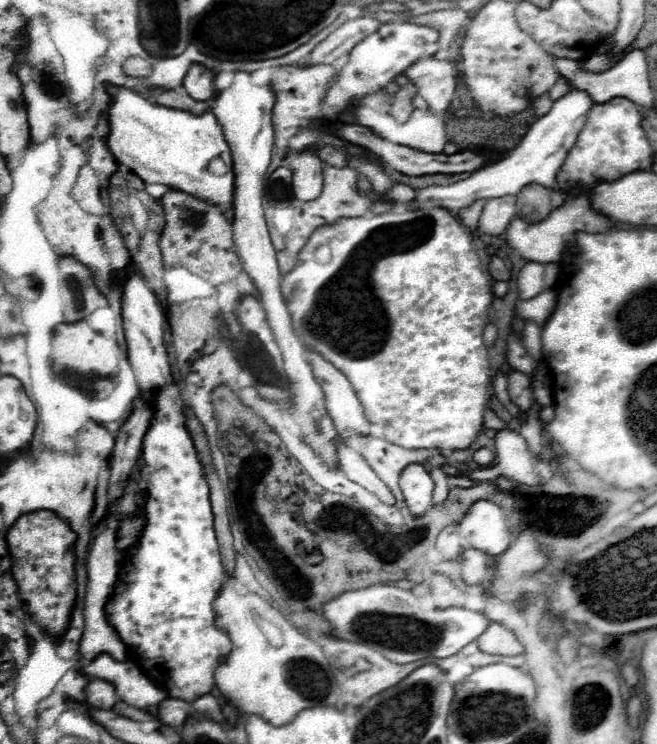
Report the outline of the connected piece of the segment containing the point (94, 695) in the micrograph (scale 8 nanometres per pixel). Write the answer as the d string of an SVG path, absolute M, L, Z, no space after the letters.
M89 680L87 688L85 688L85 702L91 708L113 708L113 704L117 702L115 690L111 684L107 684L105 680Z

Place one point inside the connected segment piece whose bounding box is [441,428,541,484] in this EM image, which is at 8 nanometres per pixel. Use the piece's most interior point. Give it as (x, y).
(514, 461)

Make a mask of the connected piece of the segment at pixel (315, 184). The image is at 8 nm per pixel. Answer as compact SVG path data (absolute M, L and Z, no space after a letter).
M303 150L289 158L293 171L291 189L293 198L309 202L315 200L323 188L323 164L313 150Z

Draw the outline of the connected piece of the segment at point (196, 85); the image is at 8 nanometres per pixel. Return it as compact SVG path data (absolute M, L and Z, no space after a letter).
M195 64L189 68L185 80L183 80L183 88L185 92L193 98L193 100L199 100L199 102L209 102L213 98L213 92L215 92L215 86L213 86L213 74Z

